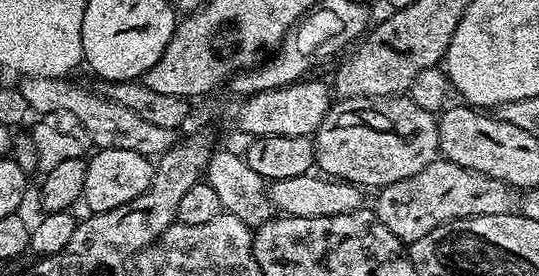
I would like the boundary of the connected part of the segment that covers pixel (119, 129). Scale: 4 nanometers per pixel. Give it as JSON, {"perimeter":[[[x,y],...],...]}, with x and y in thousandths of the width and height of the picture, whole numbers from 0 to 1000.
{"perimeter":[[[52,275],[39,293],[37,315],[45,355],[52,355],[58,409],[100,413],[93,406],[109,406],[108,413],[121,413],[132,406],[137,424],[148,428],[156,471],[163,471],[169,525],[176,540],[252,543],[269,565],[291,572],[327,518],[321,475],[286,457],[273,431],[260,428],[252,402],[197,359],[180,330],[165,333],[163,322],[150,319],[145,304],[128,304],[130,297],[122,283],[106,290],[104,283]]]}

